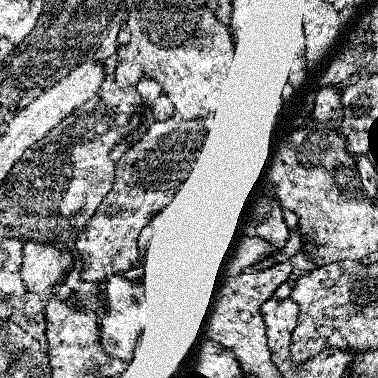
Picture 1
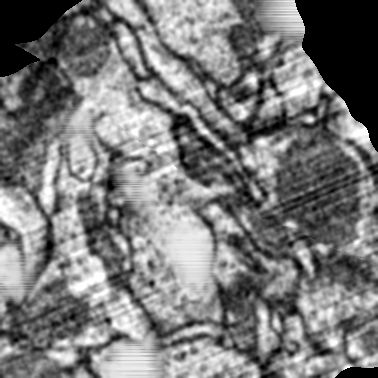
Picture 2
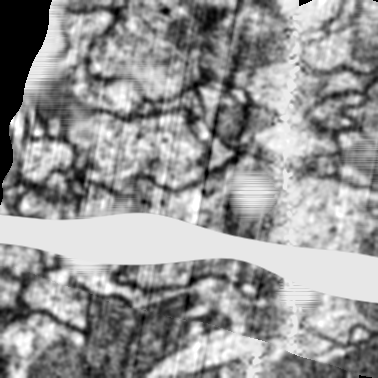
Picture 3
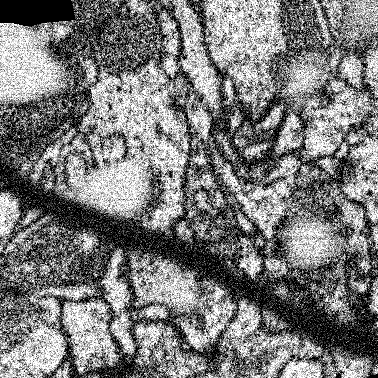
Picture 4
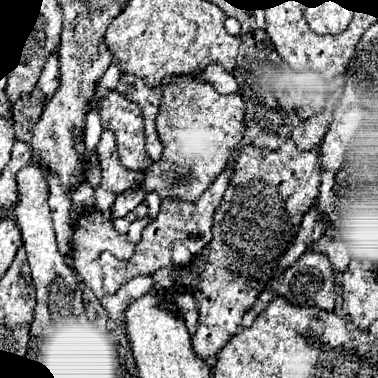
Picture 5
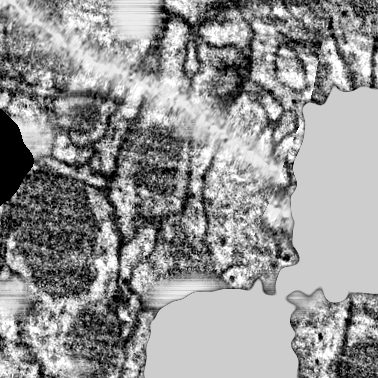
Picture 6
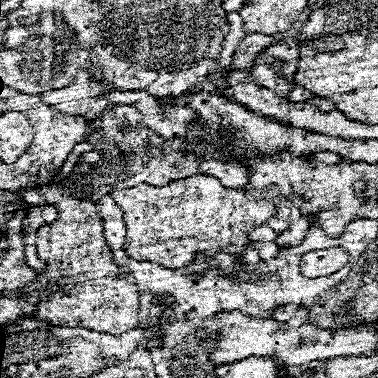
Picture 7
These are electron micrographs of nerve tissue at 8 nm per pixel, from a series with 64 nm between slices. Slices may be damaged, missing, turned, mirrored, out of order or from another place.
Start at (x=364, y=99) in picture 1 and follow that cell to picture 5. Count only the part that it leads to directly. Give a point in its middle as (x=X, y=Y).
(x=366, y=297)

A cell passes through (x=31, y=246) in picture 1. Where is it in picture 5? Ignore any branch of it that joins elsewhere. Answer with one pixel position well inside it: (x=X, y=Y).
(x=167, y=27)

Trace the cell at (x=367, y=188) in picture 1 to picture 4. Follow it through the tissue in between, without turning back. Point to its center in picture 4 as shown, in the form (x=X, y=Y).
(x=333, y=166)

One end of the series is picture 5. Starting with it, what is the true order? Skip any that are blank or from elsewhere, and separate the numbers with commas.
5, 6, 7, 2, 4, 3, 1

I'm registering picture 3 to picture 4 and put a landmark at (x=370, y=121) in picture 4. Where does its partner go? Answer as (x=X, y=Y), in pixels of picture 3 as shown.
(x=345, y=5)

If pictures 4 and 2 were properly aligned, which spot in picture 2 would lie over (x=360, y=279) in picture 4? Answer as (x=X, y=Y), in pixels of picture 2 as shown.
(x=374, y=203)

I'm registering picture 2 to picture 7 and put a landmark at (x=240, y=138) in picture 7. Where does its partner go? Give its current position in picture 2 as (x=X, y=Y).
(x=193, y=163)

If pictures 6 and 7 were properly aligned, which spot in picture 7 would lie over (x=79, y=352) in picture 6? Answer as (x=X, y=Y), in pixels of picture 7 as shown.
(x=39, y=50)

